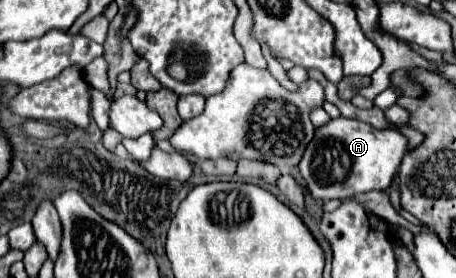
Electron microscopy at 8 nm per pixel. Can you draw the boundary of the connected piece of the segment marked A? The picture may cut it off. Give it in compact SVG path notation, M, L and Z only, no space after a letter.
M335 118L315 130L299 162L299 172L315 200L343 200L371 190L387 190L403 156L407 140L397 128L377 130L351 118Z

